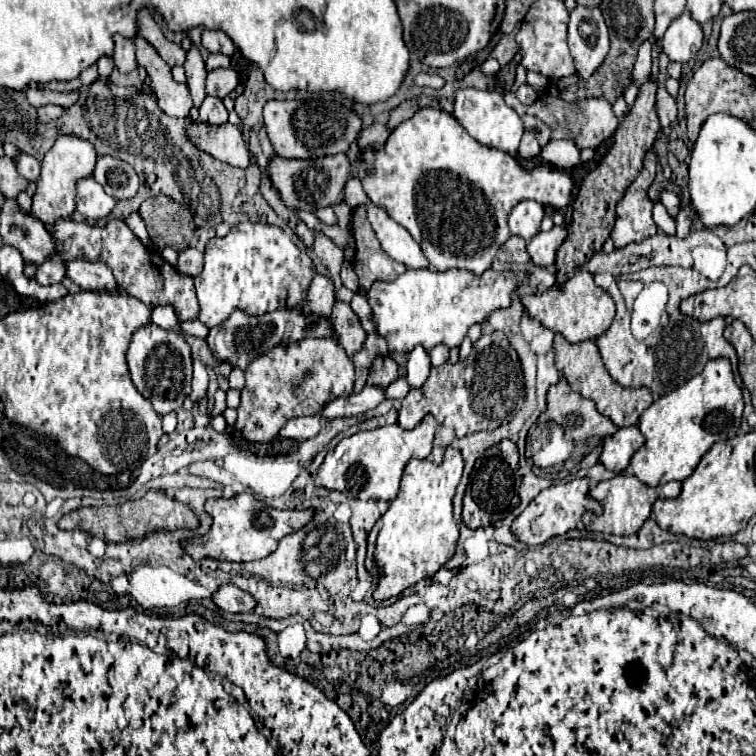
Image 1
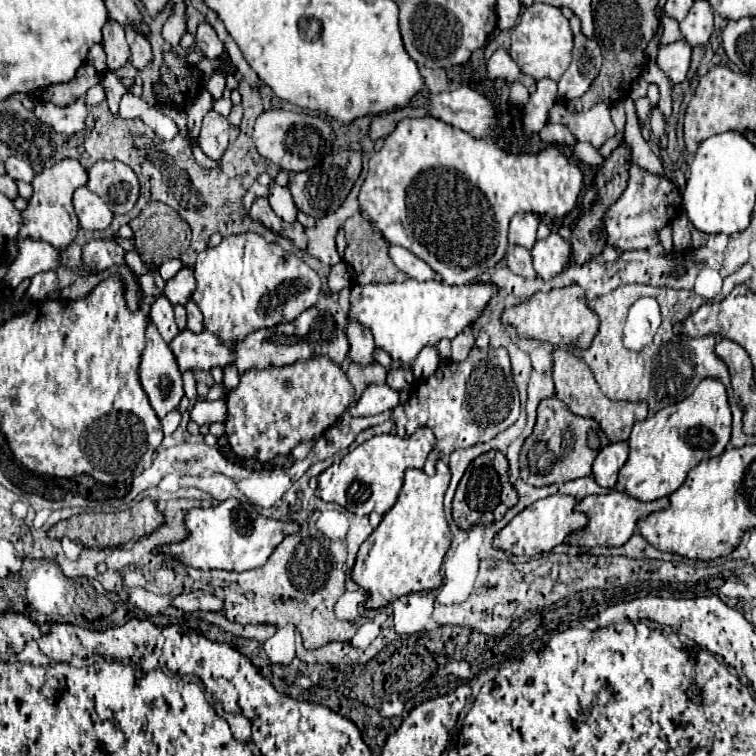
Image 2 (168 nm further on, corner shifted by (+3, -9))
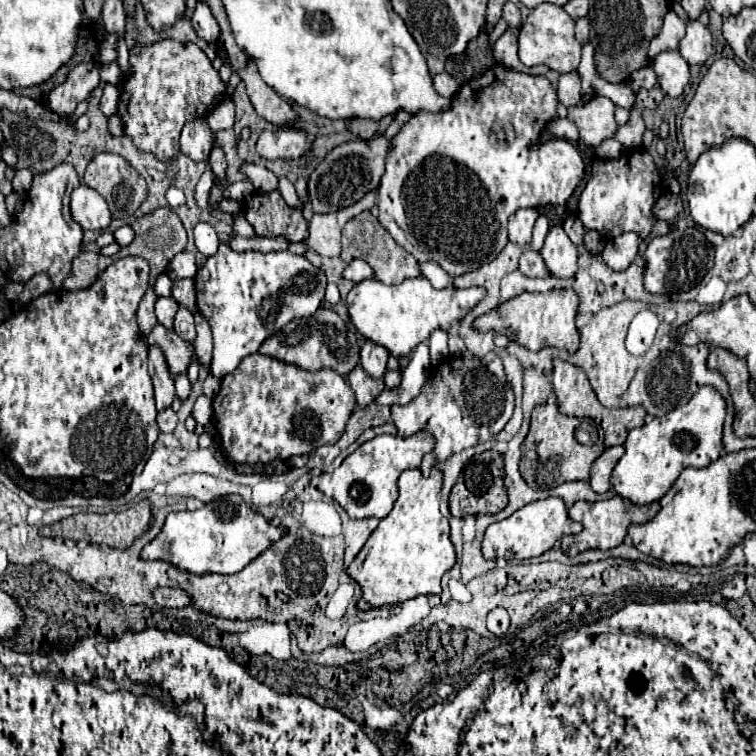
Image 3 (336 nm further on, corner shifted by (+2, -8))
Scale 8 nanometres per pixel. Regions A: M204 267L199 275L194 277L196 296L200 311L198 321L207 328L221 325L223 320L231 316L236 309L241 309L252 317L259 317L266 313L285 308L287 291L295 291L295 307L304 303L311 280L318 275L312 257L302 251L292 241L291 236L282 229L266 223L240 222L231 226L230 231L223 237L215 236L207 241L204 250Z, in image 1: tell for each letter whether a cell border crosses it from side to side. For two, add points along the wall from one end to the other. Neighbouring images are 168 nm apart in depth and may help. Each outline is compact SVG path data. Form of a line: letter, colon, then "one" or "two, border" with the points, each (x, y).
A: one

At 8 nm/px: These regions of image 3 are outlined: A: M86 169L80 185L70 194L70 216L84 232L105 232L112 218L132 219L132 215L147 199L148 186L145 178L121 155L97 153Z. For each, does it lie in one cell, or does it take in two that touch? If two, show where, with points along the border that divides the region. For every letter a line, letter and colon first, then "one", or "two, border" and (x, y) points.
A: two, border (81, 181), (94, 188), (102, 196), (112, 217)

